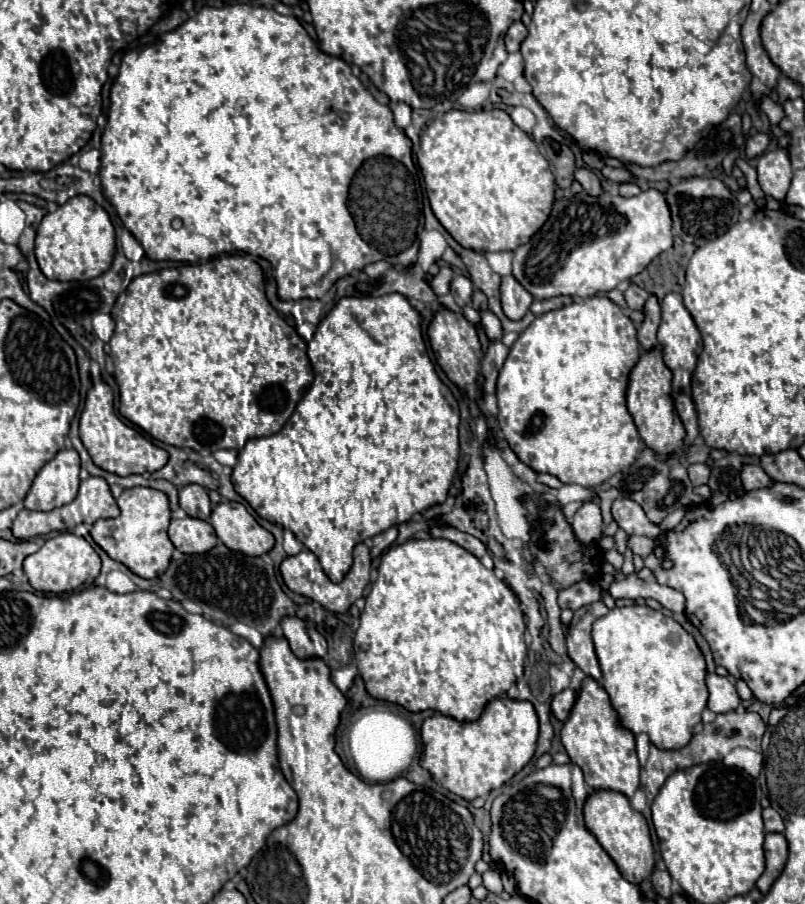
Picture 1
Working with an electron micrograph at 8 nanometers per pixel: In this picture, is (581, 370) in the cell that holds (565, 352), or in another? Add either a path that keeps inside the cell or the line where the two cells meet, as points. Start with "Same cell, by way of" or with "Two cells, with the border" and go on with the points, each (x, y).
Same cell, by way of (572, 364)

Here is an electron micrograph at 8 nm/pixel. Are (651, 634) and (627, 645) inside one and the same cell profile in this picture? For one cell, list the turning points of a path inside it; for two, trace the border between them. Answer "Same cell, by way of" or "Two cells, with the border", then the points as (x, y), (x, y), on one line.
Same cell, by way of (625, 641)

